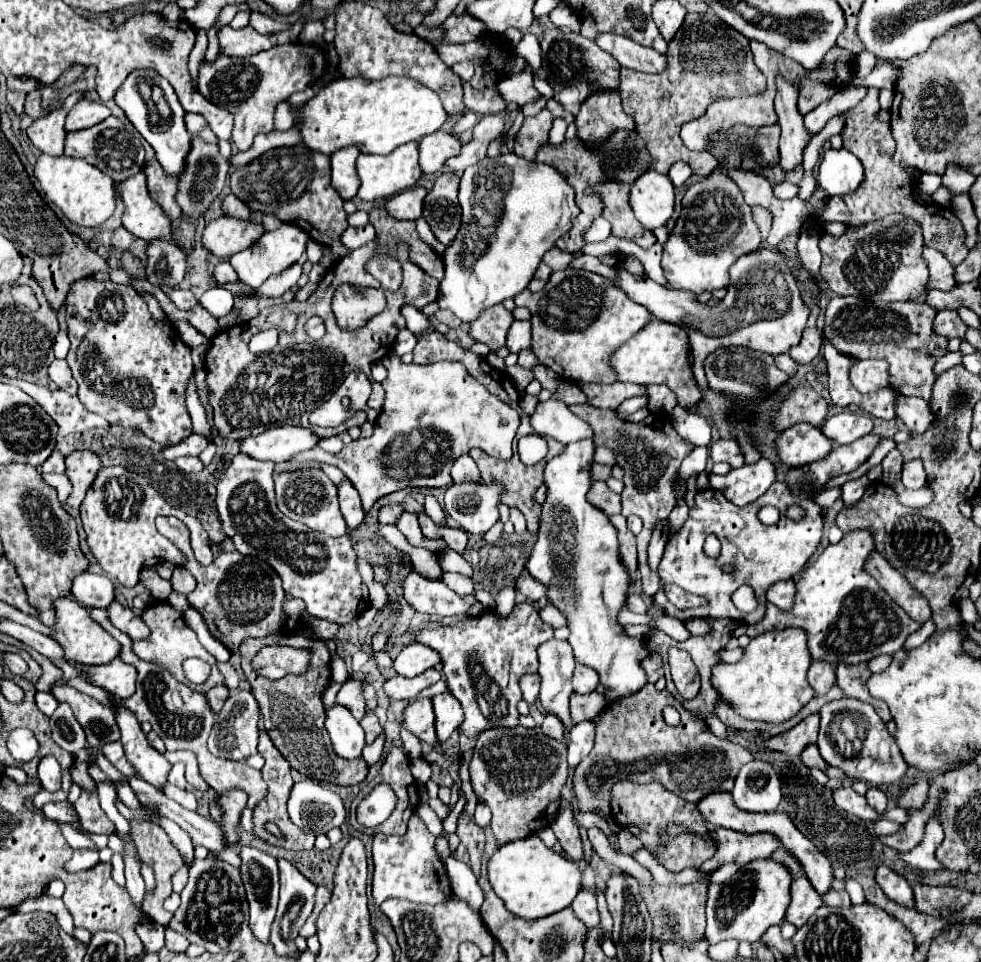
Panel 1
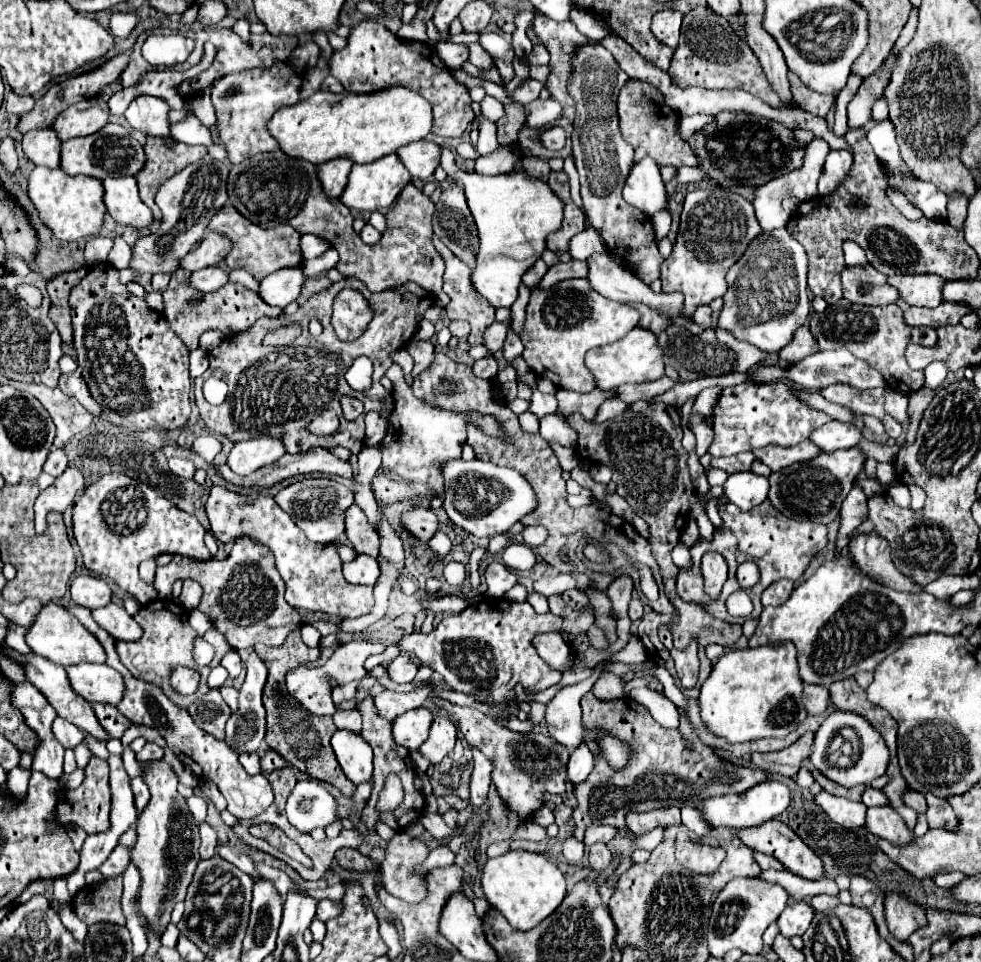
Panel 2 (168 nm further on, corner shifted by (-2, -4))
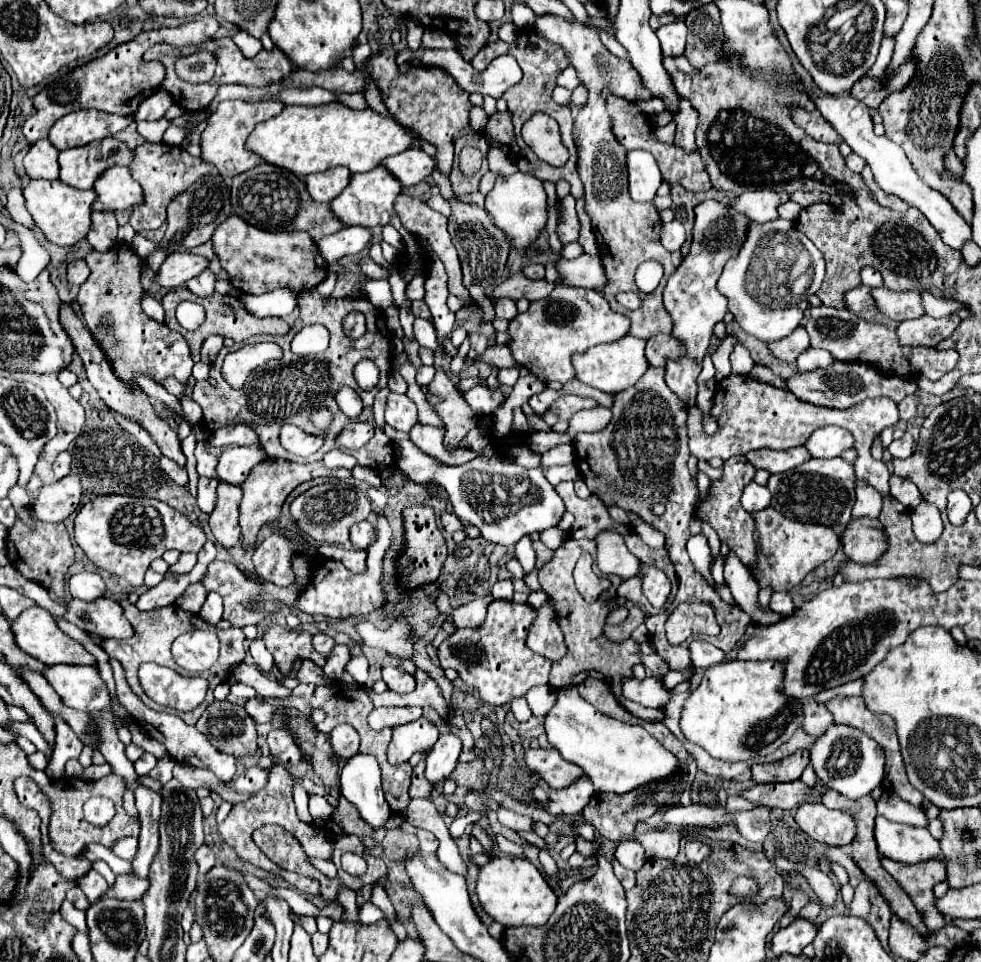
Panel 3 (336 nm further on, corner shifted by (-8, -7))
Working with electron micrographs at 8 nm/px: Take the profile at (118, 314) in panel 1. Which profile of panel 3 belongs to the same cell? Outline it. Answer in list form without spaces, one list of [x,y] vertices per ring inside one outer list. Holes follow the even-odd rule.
[[[116,244],[112,252],[100,254],[90,252],[86,262],[92,270],[88,280],[80,286],[78,304],[86,322],[86,328],[94,336],[94,340],[102,346],[104,356],[110,360],[114,374],[132,386],[136,384],[136,376],[144,374],[154,378],[154,382],[162,382],[166,378],[176,378],[184,388],[192,378],[192,358],[188,342],[180,332],[170,330],[162,322],[146,316],[140,306],[140,264],[136,254],[126,244]]]

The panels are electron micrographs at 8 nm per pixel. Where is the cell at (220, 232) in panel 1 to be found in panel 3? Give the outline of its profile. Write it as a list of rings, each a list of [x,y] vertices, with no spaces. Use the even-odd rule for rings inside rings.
[[[174,252],[168,254],[160,272],[156,274],[156,282],[164,288],[178,288],[188,282],[192,276],[198,276],[208,268],[208,258],[196,256],[192,252]]]

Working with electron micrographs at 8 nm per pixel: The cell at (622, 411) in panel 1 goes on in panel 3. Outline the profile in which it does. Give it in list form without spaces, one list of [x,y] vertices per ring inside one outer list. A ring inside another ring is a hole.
[[[808,348],[808,352],[802,352],[796,360],[798,372],[812,372],[816,368],[828,368],[832,366],[834,358],[830,356],[830,352],[824,350],[816,350],[816,348]]]

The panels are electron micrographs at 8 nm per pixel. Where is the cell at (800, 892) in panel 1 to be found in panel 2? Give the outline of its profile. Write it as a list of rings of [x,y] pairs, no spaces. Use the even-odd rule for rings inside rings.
[[[794,901],[778,917],[780,933],[788,939],[794,935],[804,935],[804,931],[810,927],[812,917],[814,917],[814,911],[806,901]]]

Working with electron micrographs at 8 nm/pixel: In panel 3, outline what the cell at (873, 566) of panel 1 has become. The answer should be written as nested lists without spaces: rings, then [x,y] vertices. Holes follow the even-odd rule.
[[[850,520],[842,532],[844,554],[856,564],[874,564],[888,550],[888,536],[880,520]]]

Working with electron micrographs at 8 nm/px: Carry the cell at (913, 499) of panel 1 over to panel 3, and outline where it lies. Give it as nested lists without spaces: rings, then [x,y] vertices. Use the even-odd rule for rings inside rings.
[[[894,474],[890,476],[890,494],[908,508],[914,508],[918,502],[922,502],[922,496],[920,496],[918,488],[910,480],[898,478]]]

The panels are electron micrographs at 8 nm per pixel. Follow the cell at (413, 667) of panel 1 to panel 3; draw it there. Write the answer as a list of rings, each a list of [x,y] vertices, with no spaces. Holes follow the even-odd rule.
[[[384,666],[382,668],[382,680],[388,684],[390,690],[406,694],[412,692],[416,688],[416,680],[412,674],[406,674],[404,670],[396,668],[396,666]]]

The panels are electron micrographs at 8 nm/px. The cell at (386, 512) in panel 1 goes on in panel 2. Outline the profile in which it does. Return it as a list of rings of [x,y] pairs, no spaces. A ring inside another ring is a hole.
[[[416,507],[412,511],[406,511],[402,515],[402,525],[420,541],[428,541],[440,527],[436,513],[426,507]]]

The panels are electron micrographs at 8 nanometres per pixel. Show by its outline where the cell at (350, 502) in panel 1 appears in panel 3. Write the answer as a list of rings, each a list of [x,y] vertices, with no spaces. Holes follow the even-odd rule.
[[[368,520],[358,522],[350,528],[350,542],[358,550],[366,550],[374,542],[374,538],[376,538],[376,530]]]

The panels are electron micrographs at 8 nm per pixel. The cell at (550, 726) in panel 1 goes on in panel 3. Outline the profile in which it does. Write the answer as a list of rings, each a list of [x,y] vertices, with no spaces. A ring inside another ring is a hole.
[[[576,686],[558,690],[558,700],[546,714],[544,728],[548,742],[560,750],[566,760],[578,764],[590,776],[596,792],[624,794],[632,788],[638,788],[640,784],[668,778],[678,768],[678,760],[666,748],[662,748],[656,738],[652,738],[642,726],[624,724],[604,716],[578,694]]]

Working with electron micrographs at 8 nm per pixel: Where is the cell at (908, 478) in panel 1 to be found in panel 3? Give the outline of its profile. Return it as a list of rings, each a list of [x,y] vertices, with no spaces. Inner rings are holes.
[[[922,500],[916,506],[916,510],[912,512],[912,522],[914,522],[914,534],[920,542],[932,542],[942,532],[940,512],[934,504],[930,504],[926,500]]]

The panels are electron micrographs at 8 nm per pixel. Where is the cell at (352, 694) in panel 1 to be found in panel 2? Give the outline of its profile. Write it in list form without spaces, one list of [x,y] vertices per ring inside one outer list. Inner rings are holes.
[[[352,709],[352,711],[336,711],[334,713],[334,725],[338,729],[360,733],[360,729],[362,729],[362,717],[360,717],[360,713],[356,709]]]

